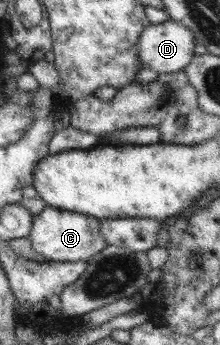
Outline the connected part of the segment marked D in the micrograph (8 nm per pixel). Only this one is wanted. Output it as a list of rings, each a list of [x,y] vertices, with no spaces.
[[[168,20],[159,25],[149,25],[139,36],[139,57],[143,61],[143,68],[153,69],[157,74],[171,74],[185,69],[195,56],[197,41],[191,30],[182,24]]]

